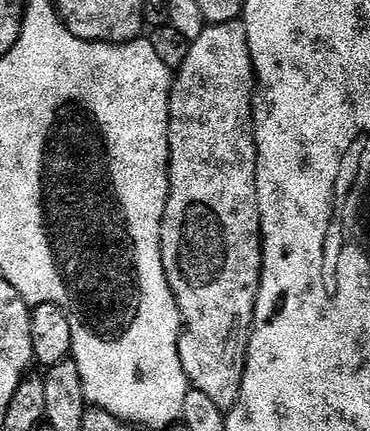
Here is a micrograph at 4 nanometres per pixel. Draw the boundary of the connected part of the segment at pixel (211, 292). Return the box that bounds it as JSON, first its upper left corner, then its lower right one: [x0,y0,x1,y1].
[162,21,264,411]

